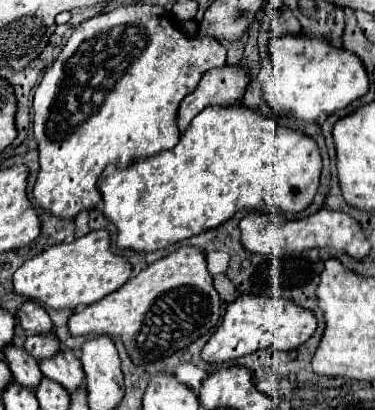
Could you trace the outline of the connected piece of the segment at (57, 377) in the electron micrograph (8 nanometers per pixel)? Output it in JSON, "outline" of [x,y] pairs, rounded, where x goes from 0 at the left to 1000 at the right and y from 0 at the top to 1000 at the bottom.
{"outline":[[[165,849],[139,878],[112,878],[107,902],[117,917],[165,937],[181,956],[208,951],[224,937],[224,907],[208,868],[187,849]]]}

